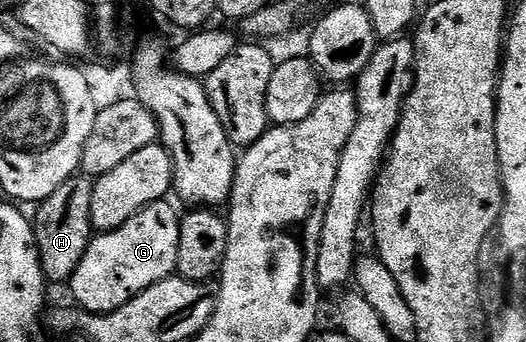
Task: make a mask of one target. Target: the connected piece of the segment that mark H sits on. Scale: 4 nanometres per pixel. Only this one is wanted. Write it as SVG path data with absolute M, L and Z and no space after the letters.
M74 175L68 177L46 201L36 206L37 246L46 282L67 283L75 275L79 263L83 263L83 255L87 255L89 242L95 236L91 223L92 194L93 181L84 175Z

